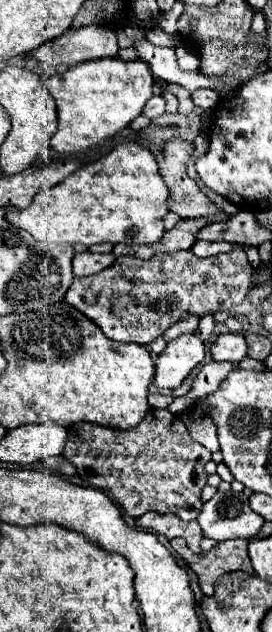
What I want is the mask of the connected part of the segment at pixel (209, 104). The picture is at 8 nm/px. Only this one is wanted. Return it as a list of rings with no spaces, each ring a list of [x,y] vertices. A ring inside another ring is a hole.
[[[200,88],[196,92],[192,92],[192,102],[194,106],[202,108],[202,110],[210,110],[214,108],[214,104],[218,102],[218,94],[214,90],[208,90],[208,88]]]

